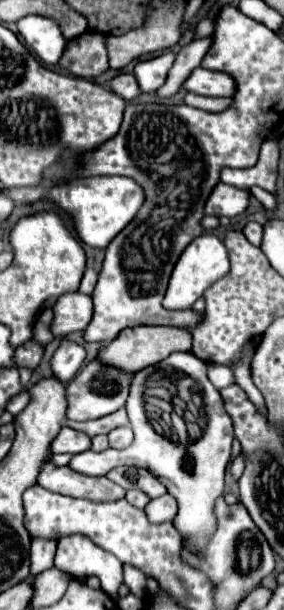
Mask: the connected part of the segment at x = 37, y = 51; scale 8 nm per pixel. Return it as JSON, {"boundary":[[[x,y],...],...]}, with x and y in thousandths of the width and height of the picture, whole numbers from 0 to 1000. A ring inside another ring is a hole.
{"boundary":[[[92,26],[63,33],[56,43],[92,79],[134,98],[162,105],[197,105],[211,98],[232,66],[218,62],[218,52],[190,33],[148,26]]]}

